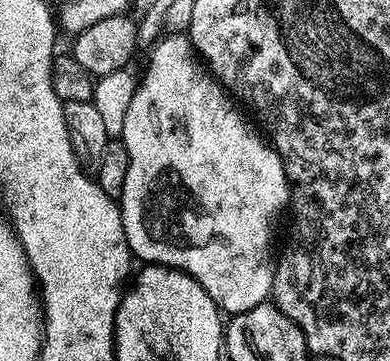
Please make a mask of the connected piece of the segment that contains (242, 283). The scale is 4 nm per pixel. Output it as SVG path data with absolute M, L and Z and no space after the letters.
M164 34L151 49L152 69L139 81L133 101L126 113L125 128L122 135L126 154L130 158L130 170L126 170L126 186L118 198L120 216L124 220L124 233L128 239L128 249L137 261L148 264L163 264L166 268L178 268L192 276L203 286L206 294L216 303L217 308L228 314L245 312L254 306L265 303L272 290L274 275L274 256L272 260L272 231L276 228L276 215L290 204L290 185L282 158L271 147L269 141L255 127L244 121L237 101L226 91L223 84L208 71L203 60L184 34Z

